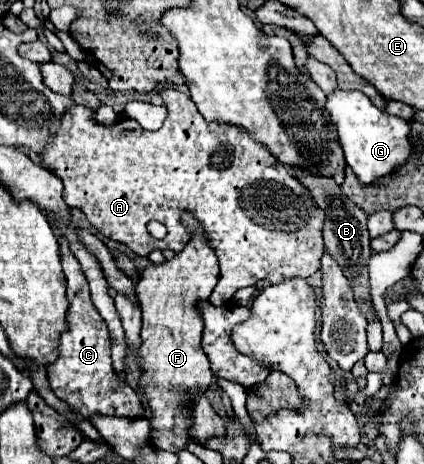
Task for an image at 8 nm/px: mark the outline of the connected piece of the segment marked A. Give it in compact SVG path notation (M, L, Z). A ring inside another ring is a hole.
M165 87L165 89L159 91L159 95L161 95L161 99L163 99L163 103L165 103L165 107L167 107L167 111L169 111L169 115L167 115L163 127L157 129L157 131L145 131L145 129L141 129L139 123L133 121L133 119L119 119L117 123L103 127L103 125L91 121L93 111L89 111L89 107L83 107L83 105L77 105L77 107L73 107L73 109L69 109L69 111L65 113L63 123L61 123L61 127L57 129L55 141L45 149L45 153L39 153L39 157L45 161L45 165L49 167L49 171L61 177L61 181L63 181L63 199L65 199L65 203L67 203L69 207L79 207L79 209L87 215L89 223L91 223L93 227L97 227L105 237L109 237L109 239L113 239L113 241L119 241L119 243L125 243L125 245L127 245L133 253L137 253L137 255L149 255L153 249L171 249L171 251L175 251L175 253L181 251L183 245L185 245L185 225L177 219L177 215L179 215L181 209L193 211L195 217L197 217L199 221L203 221L203 227L205 227L205 233L207 233L207 237L209 237L209 243L211 243L211 247L215 249L215 253L217 253L217 257L219 257L219 265L221 265L219 283L217 283L217 287L213 289L213 293L211 293L211 297L209 297L209 301L211 301L213 305L225 305L225 303L229 303L231 297L235 295L235 291L239 291L241 287L255 285L255 283L261 281L261 279L267 279L267 281L271 281L271 283L279 283L279 281L283 281L283 279L287 279L287 277L309 277L309 275L313 275L313 273L319 269L319 265L321 265L319 259L321 259L321 255L323 255L323 251L325 251L325 247L323 247L323 237L321 237L321 229L323 229L323 219L325 219L325 215L323 215L323 211L313 203L313 197L309 195L309 191L291 175L291 171L289 171L285 165L277 163L277 159L273 159L273 155L269 155L269 149L267 149L263 143L257 143L257 141L249 135L249 131L245 131L245 127L231 127L231 125L227 125L227 123L207 123L207 121L203 119L203 115L197 111L195 103L189 99L189 95L183 93L183 91L179 91L177 87ZM151 219L157 219L157 221L161 221L161 223L167 227L167 237L165 237L165 239L153 239L153 237L149 235L147 223L149 223Z

